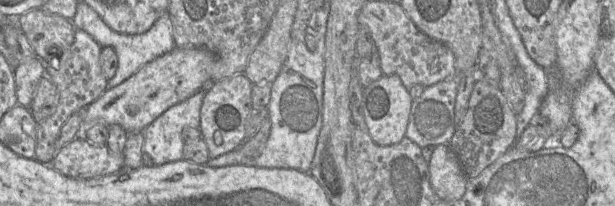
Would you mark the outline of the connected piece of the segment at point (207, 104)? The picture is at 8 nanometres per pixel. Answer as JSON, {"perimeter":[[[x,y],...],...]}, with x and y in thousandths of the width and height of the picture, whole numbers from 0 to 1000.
{"perimeter":[[[397,354],[350,393],[333,451],[325,534],[327,665],[337,699],[341,772],[385,723],[400,680],[398,602],[410,529],[411,408]]]}

